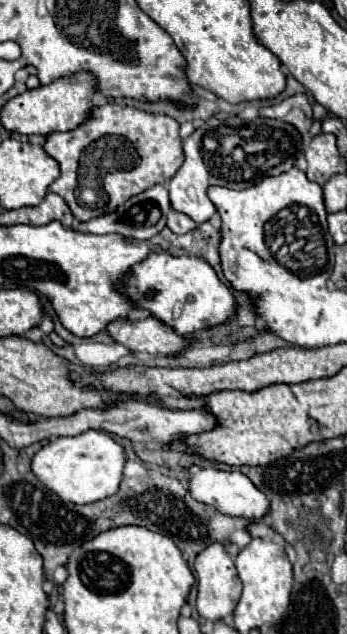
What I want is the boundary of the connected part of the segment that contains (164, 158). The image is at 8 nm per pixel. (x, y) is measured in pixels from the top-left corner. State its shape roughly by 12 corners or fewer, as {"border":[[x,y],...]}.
{"border":[[94,106],[44,152],[50,192],[84,222],[164,184],[178,122]]}

